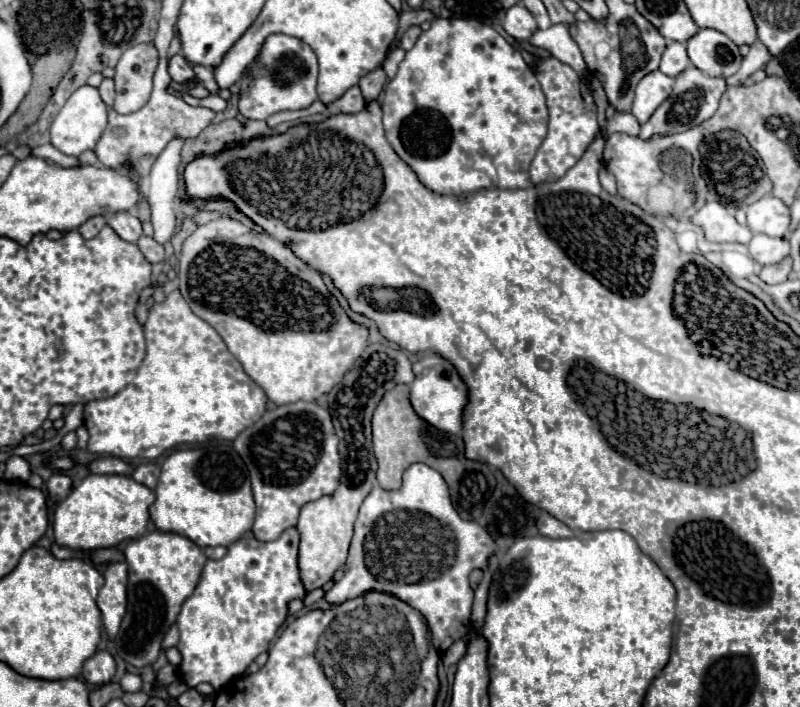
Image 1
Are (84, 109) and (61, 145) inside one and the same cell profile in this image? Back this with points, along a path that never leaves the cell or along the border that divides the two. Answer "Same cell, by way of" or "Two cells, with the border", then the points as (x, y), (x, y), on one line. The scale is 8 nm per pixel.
Same cell, by way of (83, 141)

